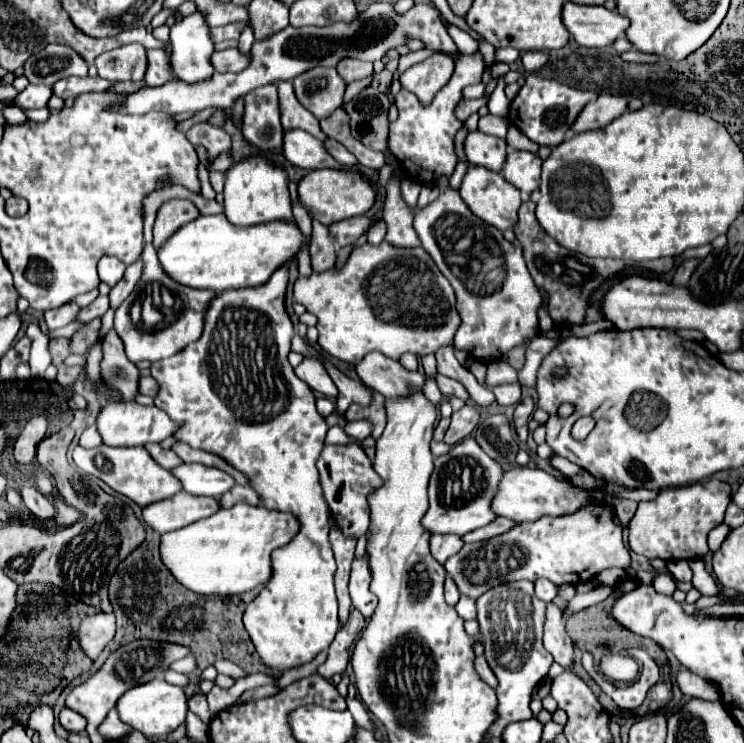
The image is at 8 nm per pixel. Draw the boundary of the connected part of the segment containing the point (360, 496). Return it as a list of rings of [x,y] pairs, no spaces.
[[[332,444],[326,446],[318,458],[318,472],[320,472],[320,486],[324,490],[324,498],[330,506],[332,518],[344,530],[344,534],[352,538],[366,536],[370,526],[368,514],[368,494],[372,494],[372,486],[380,484],[378,474],[372,470],[370,458],[364,454],[360,444]]]

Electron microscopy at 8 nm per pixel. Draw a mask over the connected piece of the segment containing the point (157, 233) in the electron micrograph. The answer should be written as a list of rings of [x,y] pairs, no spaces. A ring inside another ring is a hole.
[[[172,198],[166,200],[156,214],[156,224],[154,224],[154,248],[162,246],[180,226],[186,222],[198,218],[200,212],[190,200],[180,200]]]

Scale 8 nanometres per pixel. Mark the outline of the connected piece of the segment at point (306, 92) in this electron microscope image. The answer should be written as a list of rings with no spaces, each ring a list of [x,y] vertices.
[[[318,66],[306,70],[292,80],[296,98],[308,108],[316,118],[330,116],[338,106],[342,106],[346,82],[336,72],[336,68]]]

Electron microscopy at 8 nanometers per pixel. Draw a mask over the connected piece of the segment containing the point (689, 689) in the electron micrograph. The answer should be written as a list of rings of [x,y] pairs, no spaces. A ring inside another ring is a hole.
[[[678,670],[676,686],[686,696],[698,696],[698,698],[706,698],[706,700],[718,700],[720,698],[720,694],[712,682],[706,682],[704,678],[700,678],[688,670]]]

